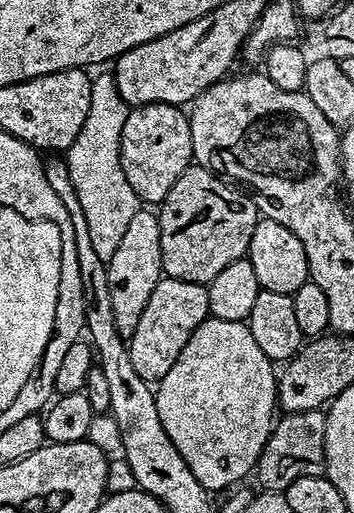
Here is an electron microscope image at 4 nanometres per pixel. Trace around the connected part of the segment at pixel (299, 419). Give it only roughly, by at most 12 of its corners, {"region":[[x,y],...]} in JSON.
{"region":[[323,408],[273,424],[254,477],[283,493],[325,476]]}

